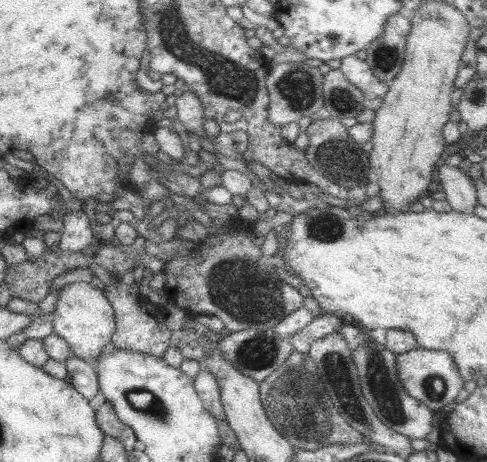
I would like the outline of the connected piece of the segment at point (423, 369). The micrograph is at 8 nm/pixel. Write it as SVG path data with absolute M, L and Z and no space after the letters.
M417 347L396 355L397 377L409 396L427 406L433 412L443 410L449 403L455 402L459 390L463 388L461 378L453 357L442 350L425 350Z

